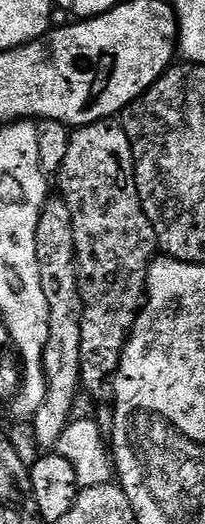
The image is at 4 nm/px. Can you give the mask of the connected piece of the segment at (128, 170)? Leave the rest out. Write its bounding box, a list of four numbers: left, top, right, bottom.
[58,119,158,403]

